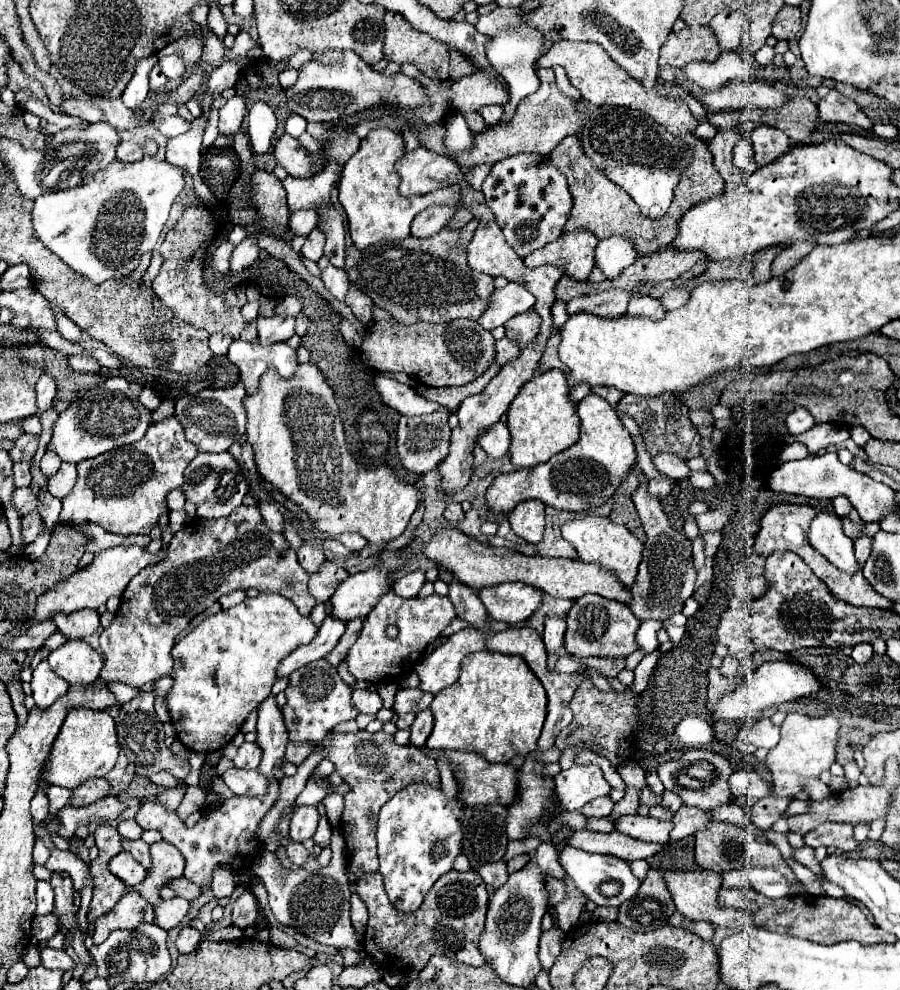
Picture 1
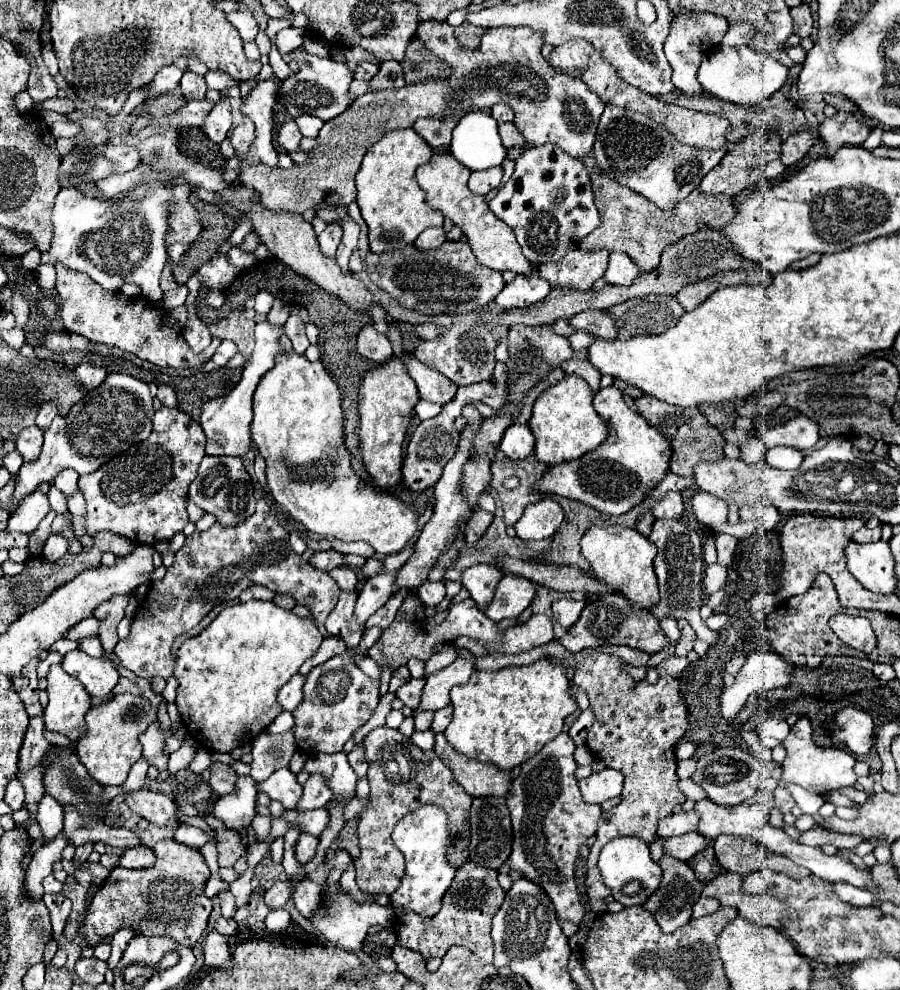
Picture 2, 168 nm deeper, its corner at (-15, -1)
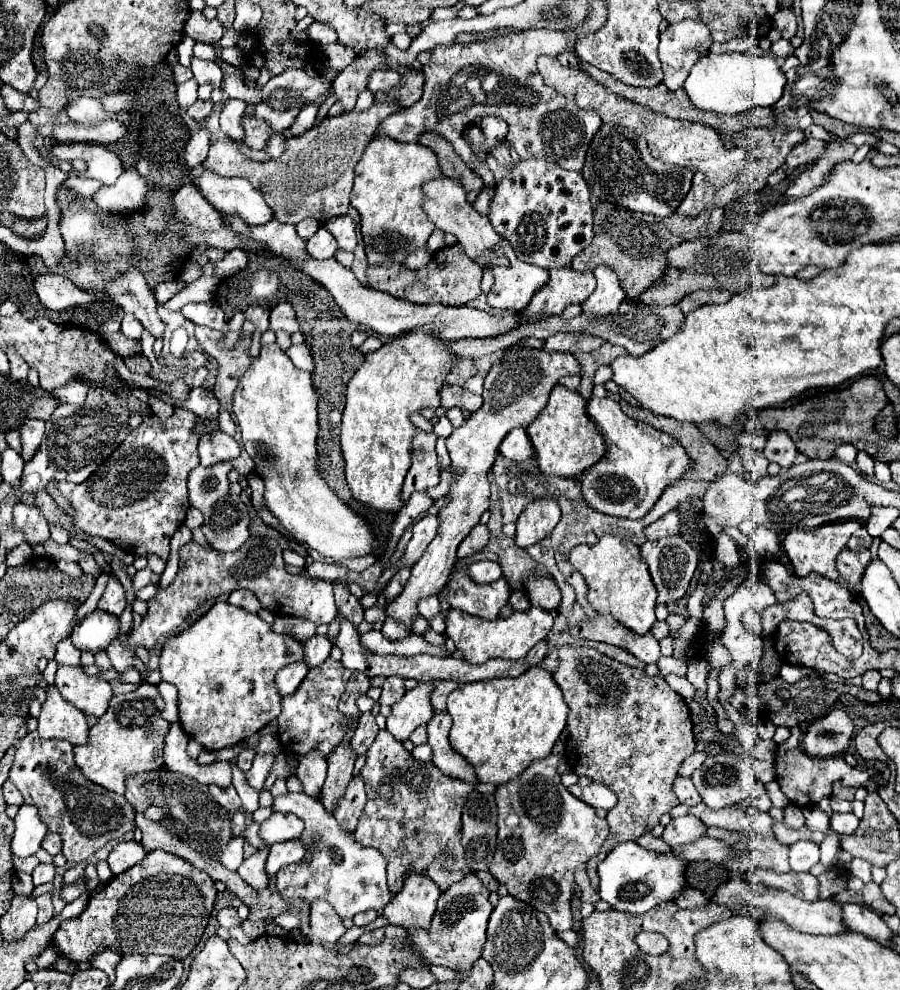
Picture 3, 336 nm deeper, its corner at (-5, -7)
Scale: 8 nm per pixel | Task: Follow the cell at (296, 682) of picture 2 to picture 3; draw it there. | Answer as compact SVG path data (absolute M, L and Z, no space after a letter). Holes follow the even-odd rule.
M300 661L300 663L292 663L292 665L286 665L282 671L278 671L274 683L276 683L276 689L278 689L280 697L294 693L294 691L300 687L302 679L306 677L306 673L308 673L308 667L306 667L304 661Z

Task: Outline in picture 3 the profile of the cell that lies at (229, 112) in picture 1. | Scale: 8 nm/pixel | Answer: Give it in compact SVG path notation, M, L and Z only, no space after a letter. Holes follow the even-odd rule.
M374 101L372 107L358 111L346 111L338 117L326 117L318 121L302 137L286 139L286 151L282 157L270 163L258 163L242 155L240 147L232 139L216 141L210 145L206 159L206 169L222 177L244 177L258 191L262 191L266 205L274 211L274 219L280 223L300 223L302 219L316 219L324 223L326 219L346 215L350 201L350 189L354 179L354 167L362 159L364 149L378 133L378 125L392 113L398 113L396 103Z

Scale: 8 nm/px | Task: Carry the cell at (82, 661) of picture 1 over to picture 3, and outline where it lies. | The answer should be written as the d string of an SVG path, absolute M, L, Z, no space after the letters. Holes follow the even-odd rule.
M58 665L54 685L66 701L82 709L86 715L102 717L112 699L112 687L102 677L92 677L80 665Z

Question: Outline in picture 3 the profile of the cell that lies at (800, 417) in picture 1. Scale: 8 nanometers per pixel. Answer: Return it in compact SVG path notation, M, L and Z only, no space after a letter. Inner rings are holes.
M774 431L768 435L763 453L768 457L768 461L774 461L786 469L794 463L798 449L794 447L794 441L790 439L790 435L786 435L784 431Z

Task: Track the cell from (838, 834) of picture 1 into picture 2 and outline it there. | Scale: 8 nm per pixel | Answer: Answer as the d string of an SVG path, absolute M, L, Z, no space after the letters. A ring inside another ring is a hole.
M812 827L810 831L800 835L800 841L806 845L814 845L814 847L822 847L826 843L834 845L834 847L856 847L862 839L860 837L852 837L852 835L840 835L836 831L828 831L824 827Z

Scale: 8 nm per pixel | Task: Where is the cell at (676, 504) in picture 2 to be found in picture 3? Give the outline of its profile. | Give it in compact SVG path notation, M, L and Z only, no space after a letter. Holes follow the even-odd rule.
M670 511L666 513L662 519L650 523L644 531L644 535L648 539L660 539L660 537L666 537L666 535L676 535L678 533L678 527L680 527L680 519L678 519L678 513L676 511Z

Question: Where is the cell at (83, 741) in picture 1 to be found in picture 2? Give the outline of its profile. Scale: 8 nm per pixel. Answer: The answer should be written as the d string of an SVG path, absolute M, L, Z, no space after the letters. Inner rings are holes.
M120 693L86 713L86 735L76 741L76 753L100 785L124 785L130 767L142 757L138 737L156 721L156 709L142 695Z

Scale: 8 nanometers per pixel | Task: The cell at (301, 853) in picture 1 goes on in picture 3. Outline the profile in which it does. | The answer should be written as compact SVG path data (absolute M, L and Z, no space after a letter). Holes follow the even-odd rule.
M292 839L286 843L274 843L270 847L270 855L266 861L266 873L268 875L276 875L280 869L300 863L306 855L304 843L300 843L300 839Z

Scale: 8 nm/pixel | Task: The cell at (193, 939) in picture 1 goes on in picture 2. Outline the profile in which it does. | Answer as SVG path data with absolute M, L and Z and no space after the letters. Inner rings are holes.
M212 931L202 941L204 947L204 969L232 969L234 961L230 955L228 937L220 935L218 931Z

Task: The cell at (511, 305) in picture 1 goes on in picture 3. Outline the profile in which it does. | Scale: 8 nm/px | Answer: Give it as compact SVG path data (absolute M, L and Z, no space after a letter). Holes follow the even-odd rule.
M508 241L502 243L500 251L510 259L510 263L506 267L492 267L494 285L486 299L494 309L510 309L520 313L528 307L534 291L548 281L548 271L516 259Z

